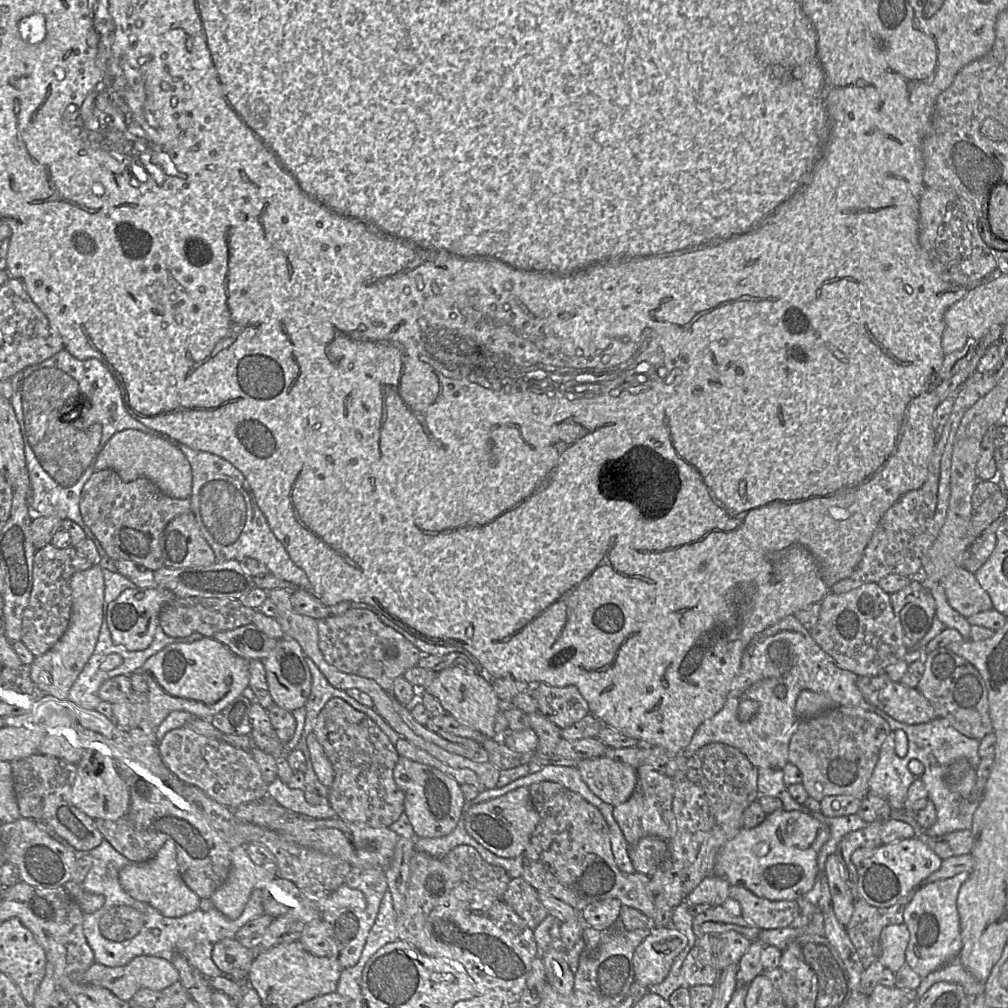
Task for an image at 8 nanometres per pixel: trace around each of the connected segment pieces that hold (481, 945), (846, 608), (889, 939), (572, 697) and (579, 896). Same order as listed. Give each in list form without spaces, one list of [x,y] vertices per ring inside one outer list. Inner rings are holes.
[[[462,883],[443,896],[429,914],[420,951],[431,957],[448,958],[461,963],[476,983],[479,994],[500,989],[506,995],[506,1006],[516,1006],[525,988],[531,962],[537,956],[537,944],[533,930],[503,900]]]
[[[867,583],[842,594],[828,593],[820,602],[819,619],[809,631],[820,648],[831,656],[840,668],[857,676],[879,675],[885,667],[904,659],[908,652],[903,644],[901,624],[892,608],[890,594],[876,583]]]
[[[904,923],[883,928],[880,935],[881,954],[878,960],[886,969],[895,973],[906,964],[905,953],[909,938],[910,933]]]
[[[545,683],[530,686],[536,686],[538,689],[538,712],[542,713],[543,716],[561,730],[580,721],[590,713],[587,701],[575,686],[555,687]]]
[[[542,781],[528,787],[532,803],[539,814],[539,823],[525,849],[523,879],[542,892],[582,911],[589,904],[604,899],[617,899],[622,906],[640,911],[650,921],[654,918],[654,897],[648,875],[621,871],[615,863],[609,837],[609,826],[601,812],[581,795],[551,781]]]

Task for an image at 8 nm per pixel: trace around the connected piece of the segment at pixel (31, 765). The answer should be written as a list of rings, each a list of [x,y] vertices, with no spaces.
[[[39,753],[10,762],[14,792],[22,818],[44,823],[65,839],[77,853],[88,853],[104,840],[95,820],[70,802],[71,789],[77,775],[77,765],[63,759]]]

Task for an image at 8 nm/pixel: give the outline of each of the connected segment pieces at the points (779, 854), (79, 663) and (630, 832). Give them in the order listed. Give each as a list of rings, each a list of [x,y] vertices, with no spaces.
[[[776,810],[759,825],[751,829],[741,828],[735,837],[728,840],[716,856],[712,874],[726,880],[730,886],[744,887],[760,898],[796,901],[813,888],[819,874],[818,853],[829,837],[829,827],[819,820],[800,811]]]
[[[99,565],[75,573],[70,579],[70,588],[72,605],[67,630],[47,652],[36,657],[29,668],[34,697],[42,703],[68,700],[69,690],[95,650],[104,618],[105,582]]]
[[[641,765],[636,772],[637,783],[631,797],[613,808],[613,817],[629,846],[636,844],[646,836],[658,836],[669,841],[676,833],[676,819],[673,812],[673,780],[648,765]]]

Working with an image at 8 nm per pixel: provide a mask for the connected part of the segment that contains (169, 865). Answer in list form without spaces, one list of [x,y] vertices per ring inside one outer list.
[[[166,841],[156,856],[144,862],[130,862],[118,874],[124,891],[132,898],[145,902],[166,917],[182,917],[199,908],[201,898],[183,881],[177,863],[174,841]]]

